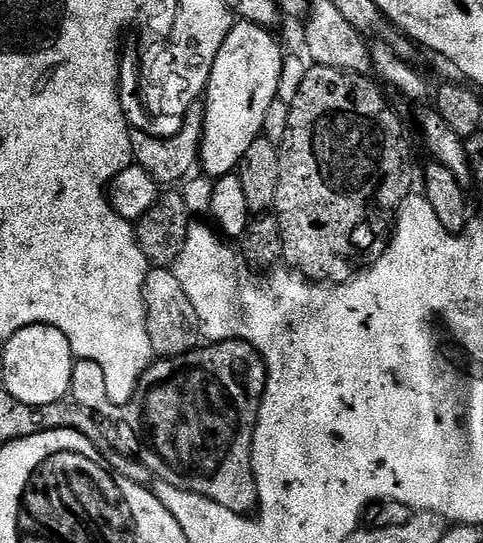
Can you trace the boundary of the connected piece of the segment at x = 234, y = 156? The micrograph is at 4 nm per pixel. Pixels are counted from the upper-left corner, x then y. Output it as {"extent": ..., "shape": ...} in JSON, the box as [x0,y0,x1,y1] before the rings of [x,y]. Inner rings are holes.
{"extent":[200,23,284,178],"shape":[[[235,23],[224,39],[212,66],[210,82],[204,95],[206,121],[202,131],[200,168],[210,178],[231,175],[244,158],[248,146],[263,135],[266,115],[274,100],[279,99],[282,86],[284,51],[275,33],[258,24]]]}

